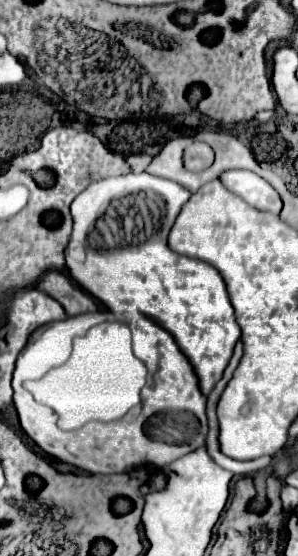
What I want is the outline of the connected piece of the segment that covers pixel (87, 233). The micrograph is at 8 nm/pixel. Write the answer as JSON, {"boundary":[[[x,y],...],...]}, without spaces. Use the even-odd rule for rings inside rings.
{"boundary":[[[128,173],[128,175],[108,177],[108,179],[100,179],[100,181],[90,183],[90,185],[88,185],[88,187],[86,187],[86,189],[84,189],[84,191],[72,201],[74,231],[72,231],[70,243],[68,243],[68,247],[66,247],[66,267],[68,267],[70,275],[78,281],[78,285],[80,285],[84,291],[88,291],[92,297],[100,299],[100,301],[102,301],[112,313],[138,311],[138,313],[150,317],[152,321],[156,321],[158,325],[162,325],[168,333],[172,333],[172,335],[176,337],[176,343],[178,343],[178,347],[182,349],[182,353],[190,359],[190,363],[192,363],[192,367],[194,367],[194,371],[196,371],[196,375],[198,375],[198,379],[200,379],[202,393],[208,395],[208,393],[212,391],[212,387],[216,385],[216,381],[222,379],[222,373],[224,373],[224,369],[226,369],[226,365],[228,365],[228,361],[230,361],[230,357],[232,357],[234,345],[236,345],[236,341],[240,339],[240,327],[238,327],[238,323],[236,323],[234,309],[232,309],[232,305],[230,305],[230,299],[228,299],[228,293],[226,293],[226,285],[224,285],[220,273],[218,273],[212,265],[208,265],[208,263],[204,263],[204,261],[198,261],[198,259],[182,257],[182,255],[174,253],[174,251],[166,245],[168,233],[170,233],[170,229],[172,229],[172,225],[174,225],[174,221],[176,221],[176,217],[178,217],[182,205],[188,201],[188,197],[190,197],[190,191],[184,189],[182,185],[178,185],[178,183],[174,183],[174,181],[168,181],[168,179],[162,179],[162,177],[154,177],[154,175],[150,175],[150,173]],[[114,199],[118,199],[118,203],[120,203],[122,199],[128,199],[128,205],[126,205],[126,207],[124,207],[124,205],[118,205],[118,221],[122,221],[122,223],[118,223],[118,221],[114,223],[114,219],[110,221],[108,207],[110,207],[110,203],[112,203]]]}

